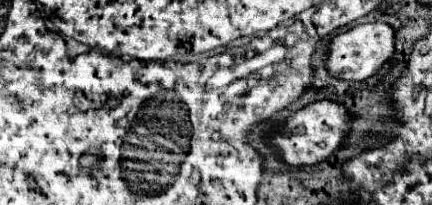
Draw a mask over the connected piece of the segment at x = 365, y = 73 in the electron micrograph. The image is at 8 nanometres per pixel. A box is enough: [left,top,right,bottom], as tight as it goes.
[327,22,395,80]

